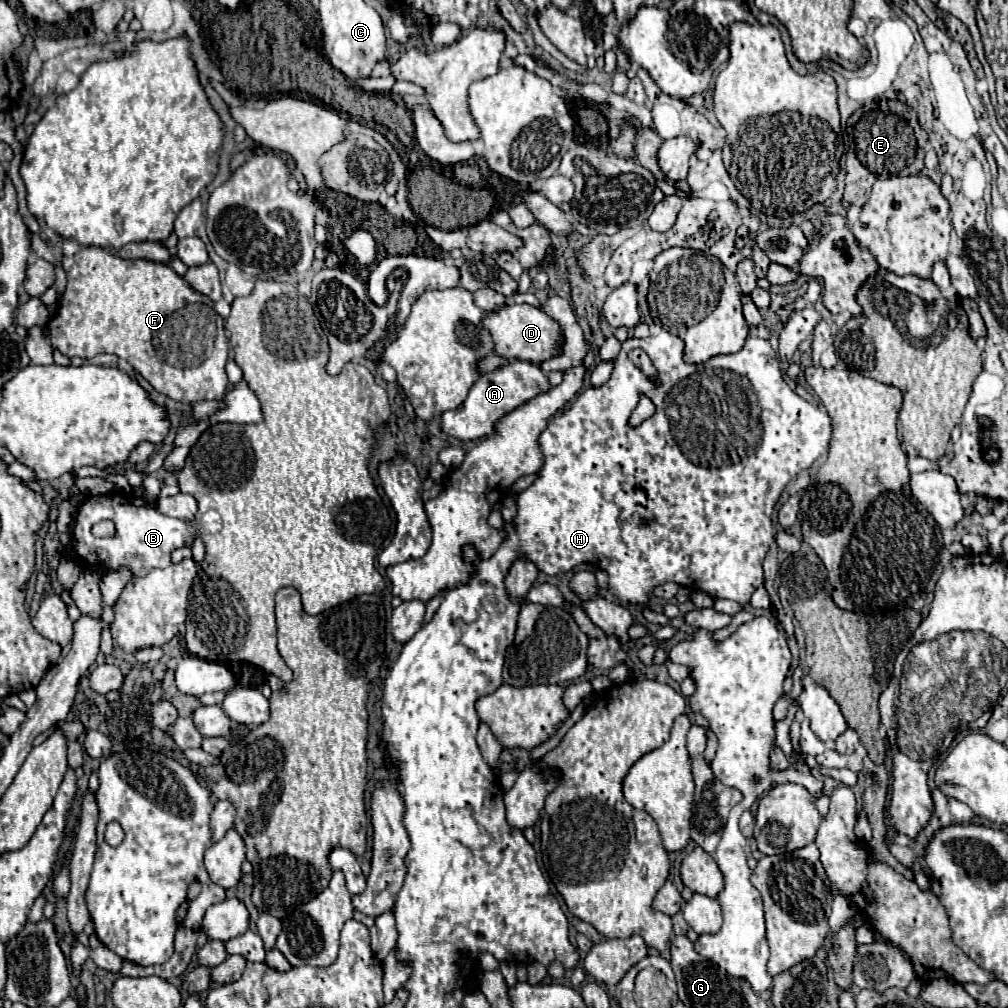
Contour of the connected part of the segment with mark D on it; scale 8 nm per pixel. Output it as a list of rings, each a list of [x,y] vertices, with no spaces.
[[[504,304],[498,310],[486,312],[482,318],[482,328],[486,328],[494,342],[494,354],[502,358],[516,358],[540,364],[556,354],[560,344],[560,326],[544,310],[530,304]]]

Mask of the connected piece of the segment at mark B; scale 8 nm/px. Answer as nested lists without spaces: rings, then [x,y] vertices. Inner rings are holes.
[[[104,494],[88,496],[86,502],[76,512],[76,524],[72,530],[72,554],[82,552],[80,562],[90,568],[116,570],[120,566],[130,566],[134,576],[146,576],[152,568],[166,568],[170,564],[170,552],[180,546],[190,546],[196,538],[196,530],[190,522],[164,516],[156,506],[144,502],[134,494]],[[102,520],[114,520],[114,538],[96,538],[92,526]]]

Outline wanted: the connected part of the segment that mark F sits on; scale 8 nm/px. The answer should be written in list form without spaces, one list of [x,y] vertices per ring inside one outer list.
[[[86,248],[86,250],[80,250],[78,254],[74,256],[64,256],[62,258],[62,266],[64,266],[64,272],[66,272],[66,278],[68,278],[68,286],[66,286],[66,292],[62,296],[62,306],[58,306],[58,312],[54,318],[50,318],[48,322],[48,334],[52,338],[52,346],[58,348],[64,356],[72,358],[72,356],[78,356],[78,358],[92,358],[96,354],[116,354],[118,358],[126,360],[142,378],[146,378],[158,392],[170,396],[172,400],[178,400],[182,404],[194,404],[194,402],[202,402],[202,400],[220,400],[226,392],[226,386],[228,386],[228,376],[226,376],[226,360],[228,360],[228,346],[224,346],[224,352],[222,352],[222,358],[216,358],[220,356],[216,350],[214,350],[214,344],[216,344],[216,332],[218,332],[218,314],[214,310],[214,302],[196,292],[182,276],[178,276],[170,264],[162,264],[162,262],[152,262],[152,260],[122,260],[118,256],[114,256],[112,252],[104,250],[104,248]]]

